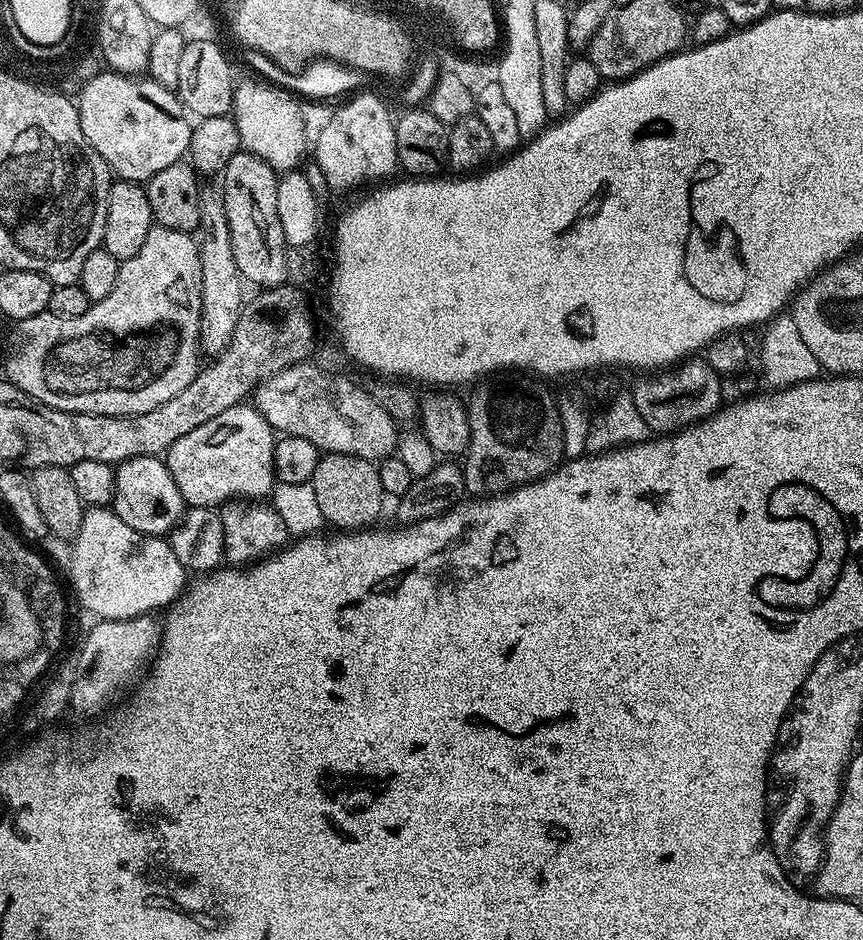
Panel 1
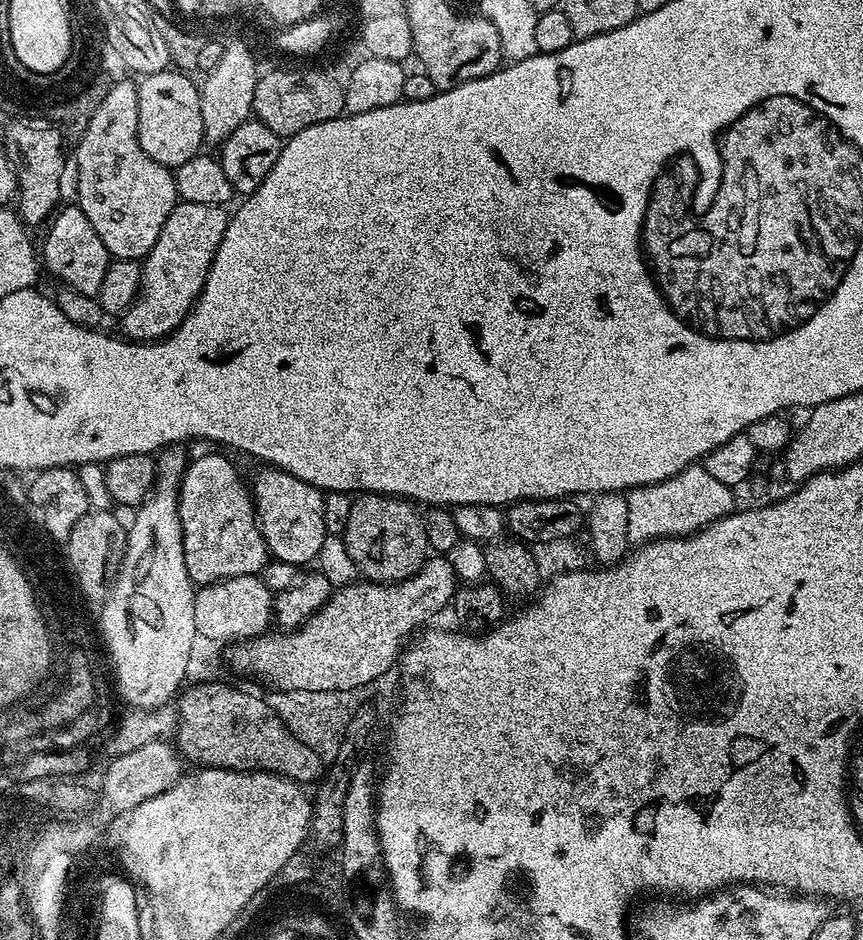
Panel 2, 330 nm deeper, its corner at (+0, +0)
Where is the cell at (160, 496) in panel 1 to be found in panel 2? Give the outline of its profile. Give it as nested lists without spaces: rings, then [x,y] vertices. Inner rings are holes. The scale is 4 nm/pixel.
[[[212,450],[209,456],[200,456],[189,463],[188,469],[184,472],[184,476],[180,479],[180,521],[182,522],[182,538],[184,539],[184,553],[186,554],[186,574],[190,574],[193,585],[203,586],[213,584],[219,580],[226,578],[238,578],[239,576],[255,576],[263,573],[265,564],[270,559],[270,553],[266,542],[260,533],[260,523],[256,520],[256,506],[254,503],[253,493],[244,485],[244,480],[240,477],[240,472],[227,460],[224,456],[219,456],[219,451]]]

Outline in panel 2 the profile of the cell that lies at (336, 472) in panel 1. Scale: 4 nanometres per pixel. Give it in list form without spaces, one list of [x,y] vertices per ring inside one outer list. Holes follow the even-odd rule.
[[[365,492],[357,495],[350,506],[350,514],[346,518],[346,530],[344,531],[344,549],[350,554],[352,567],[360,572],[365,581],[373,584],[393,584],[402,582],[414,575],[430,555],[428,539],[426,538],[426,526],[424,516],[418,511],[413,501],[399,496],[380,496],[377,492]]]

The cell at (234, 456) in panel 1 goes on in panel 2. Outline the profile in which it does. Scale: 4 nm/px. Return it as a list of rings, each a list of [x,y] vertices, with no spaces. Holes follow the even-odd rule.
[[[264,466],[261,469],[256,476],[256,488],[254,484],[254,503],[256,520],[271,559],[297,566],[311,565],[318,550],[322,550],[322,542],[329,536],[324,517],[324,493],[281,468]]]

